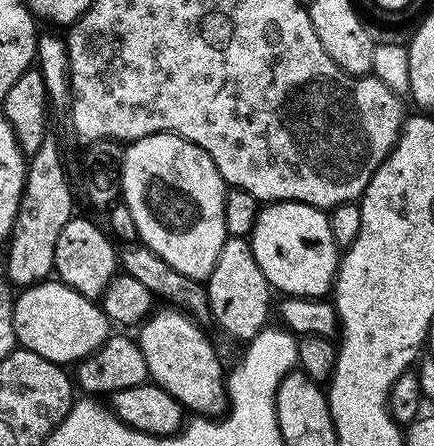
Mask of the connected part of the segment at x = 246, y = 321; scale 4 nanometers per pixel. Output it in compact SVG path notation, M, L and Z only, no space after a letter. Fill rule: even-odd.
M227 237L220 249L216 269L212 269L205 285L210 298L210 316L213 322L218 322L218 327L224 334L231 335L234 339L242 339L241 341L249 341L267 326L266 318L272 315L272 288L268 277L264 277L264 269L256 265L249 238Z

